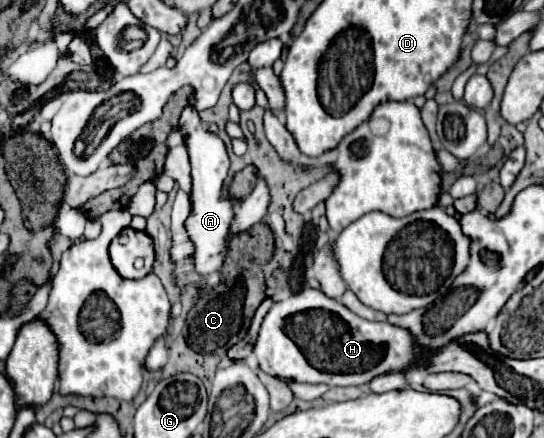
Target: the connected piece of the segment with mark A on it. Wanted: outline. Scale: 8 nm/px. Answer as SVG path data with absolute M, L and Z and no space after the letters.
M187 105L181 111L179 117L179 133L183 135L183 143L189 153L189 163L191 163L191 211L189 217L185 219L185 231L189 241L193 243L193 267L195 273L201 277L207 277L211 273L221 271L225 257L229 253L229 239L231 239L231 223L235 217L235 207L243 199L235 197L223 197L223 183L229 173L229 155L223 139L217 133L211 133L197 109L193 105Z

